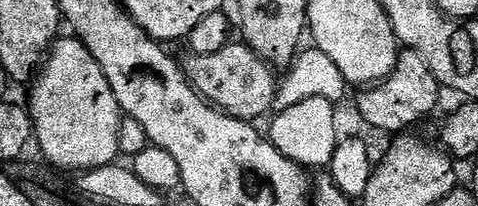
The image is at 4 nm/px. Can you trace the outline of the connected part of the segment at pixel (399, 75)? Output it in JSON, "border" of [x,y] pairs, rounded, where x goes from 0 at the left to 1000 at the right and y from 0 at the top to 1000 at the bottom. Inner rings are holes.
{"border":[[[841,233],[831,262],[831,325],[822,359],[808,393],[791,393],[787,413],[749,451],[755,456],[747,471],[747,529],[776,621],[791,626],[797,646],[814,646],[812,655],[839,655],[912,539],[927,422],[910,383],[910,364],[902,364],[902,325],[885,306],[879,267]]]}

